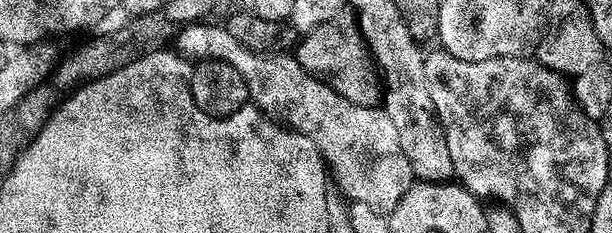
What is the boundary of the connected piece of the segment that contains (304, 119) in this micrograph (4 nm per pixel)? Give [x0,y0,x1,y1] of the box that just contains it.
[174,23,414,215]

